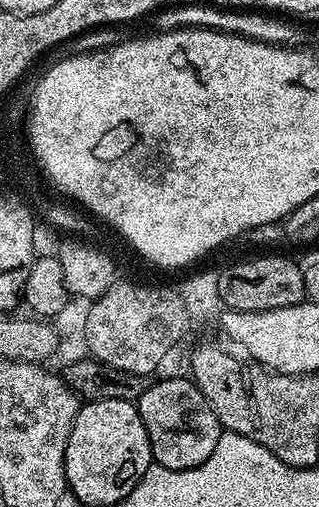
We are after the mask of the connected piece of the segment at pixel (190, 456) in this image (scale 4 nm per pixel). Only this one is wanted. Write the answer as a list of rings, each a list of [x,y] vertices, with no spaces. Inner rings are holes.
[[[175,376],[172,380],[148,383],[137,401],[141,422],[149,434],[152,461],[169,470],[189,470],[201,466],[213,454],[219,441],[220,427],[217,414],[209,406],[205,394],[194,380]]]

